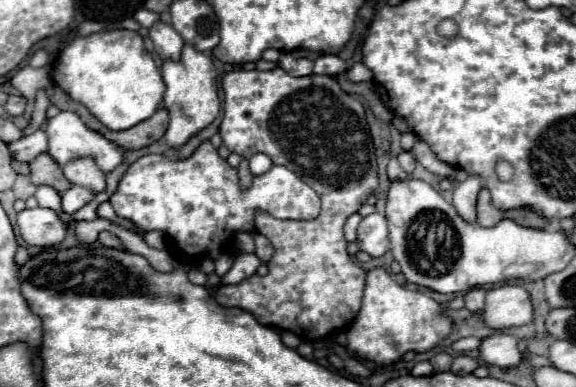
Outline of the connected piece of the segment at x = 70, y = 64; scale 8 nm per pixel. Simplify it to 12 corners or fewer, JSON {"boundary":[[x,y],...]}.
{"boundary":[[143,38],[65,44],[53,80],[109,130],[147,120],[163,80]]}

